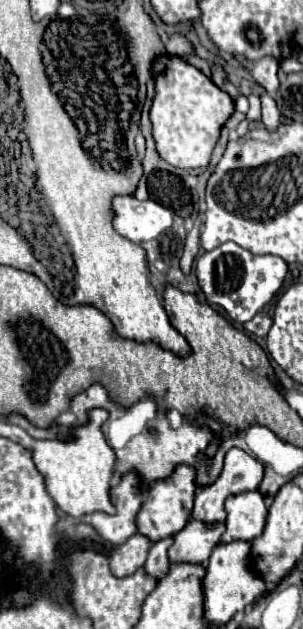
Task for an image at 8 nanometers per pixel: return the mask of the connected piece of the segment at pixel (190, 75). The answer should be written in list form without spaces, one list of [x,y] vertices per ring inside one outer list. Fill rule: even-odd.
[[[159,55],[153,59],[151,75],[155,81],[155,97],[149,119],[159,157],[179,169],[207,167],[213,147],[219,141],[221,127],[235,111],[235,101],[229,93],[217,87],[205,73],[177,55]]]

